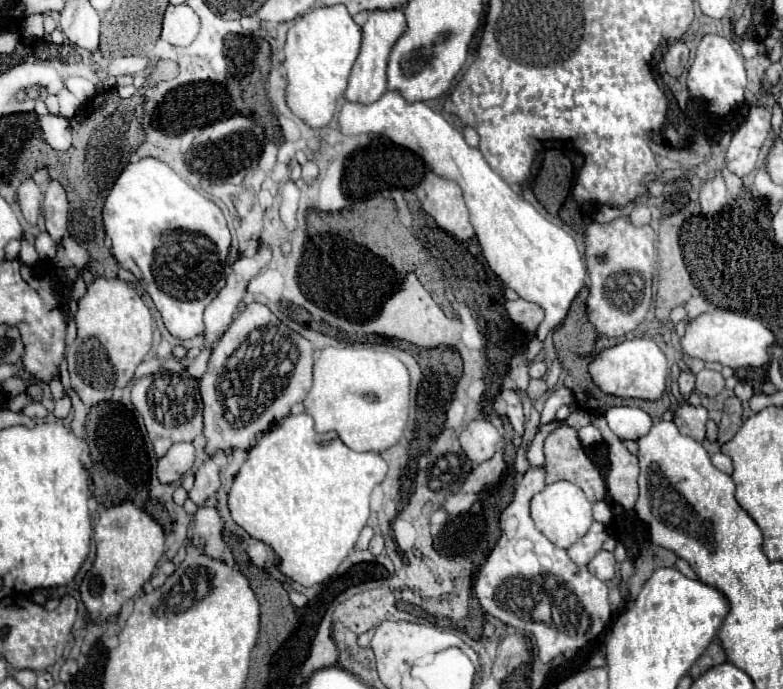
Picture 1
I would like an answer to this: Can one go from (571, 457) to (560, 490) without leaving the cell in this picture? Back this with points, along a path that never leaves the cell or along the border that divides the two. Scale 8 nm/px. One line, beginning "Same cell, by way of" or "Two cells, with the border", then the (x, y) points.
Two cells, with the border (546, 484), (562, 480), (574, 483), (583, 490), (585, 497), (592, 504)

